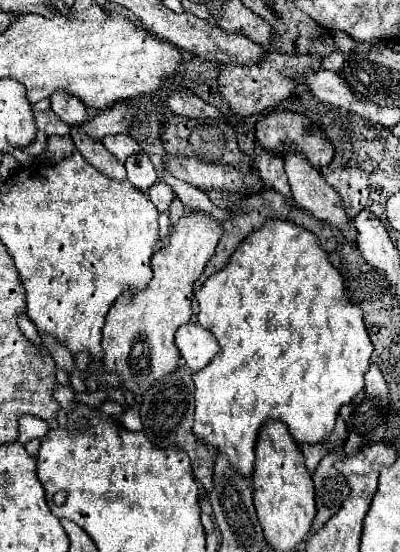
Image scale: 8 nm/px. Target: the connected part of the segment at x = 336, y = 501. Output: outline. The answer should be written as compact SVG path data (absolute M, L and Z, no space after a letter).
M329 453L323 457L323 461L317 465L313 473L315 483L315 501L317 501L317 515L313 521L311 533L321 529L333 515L339 511L343 501L349 497L349 485L343 473L335 469L335 461L345 459L343 453Z

